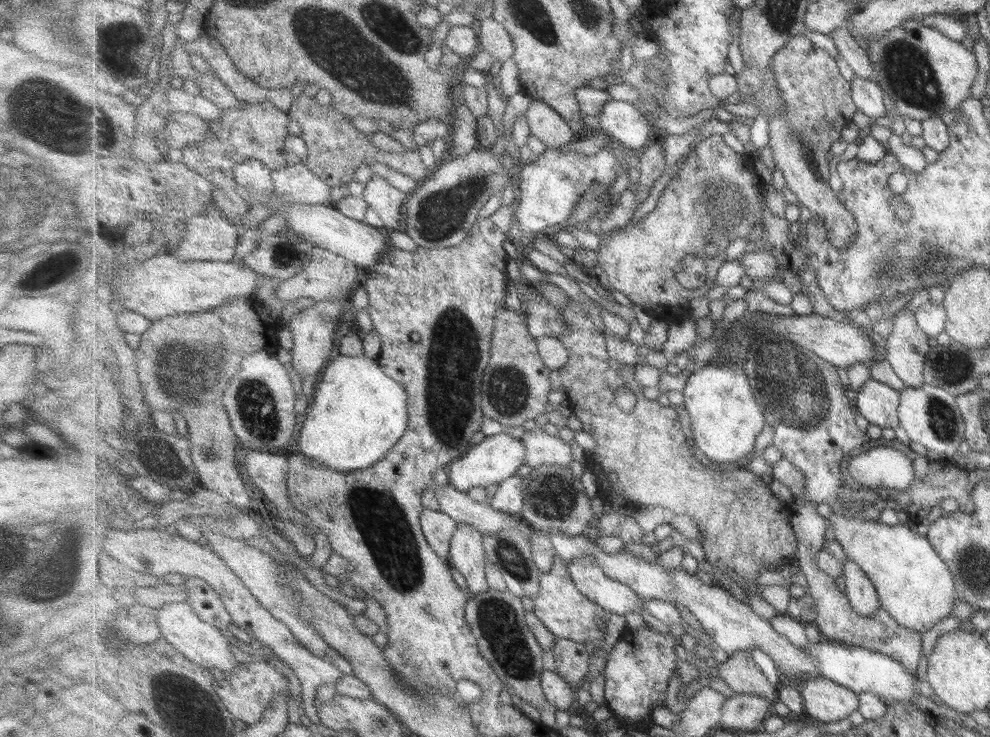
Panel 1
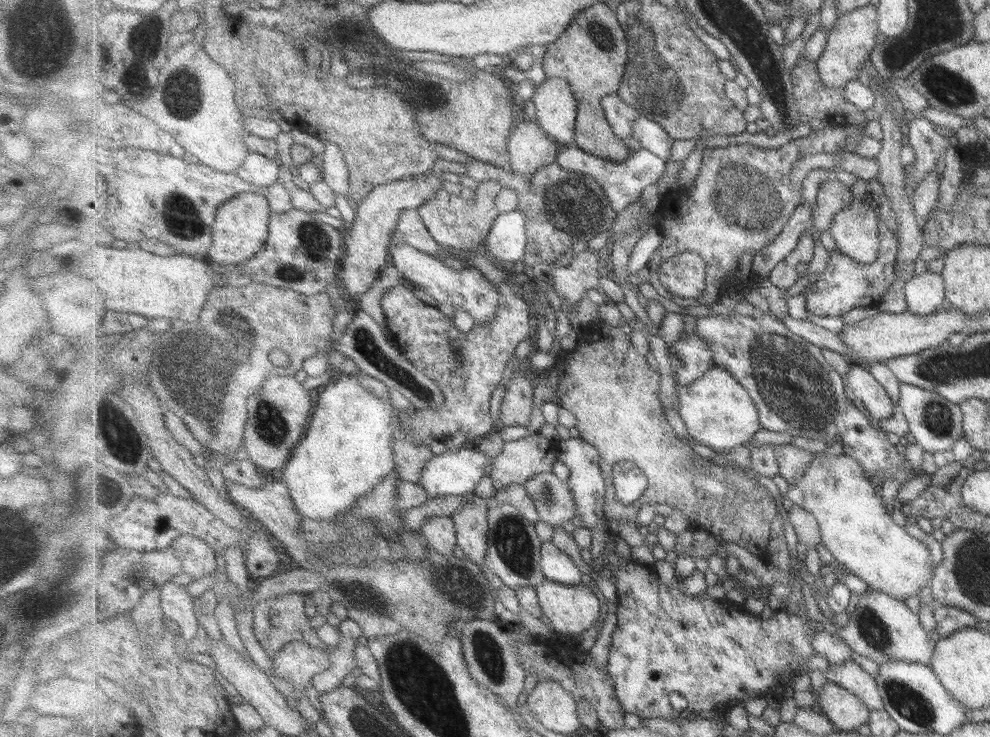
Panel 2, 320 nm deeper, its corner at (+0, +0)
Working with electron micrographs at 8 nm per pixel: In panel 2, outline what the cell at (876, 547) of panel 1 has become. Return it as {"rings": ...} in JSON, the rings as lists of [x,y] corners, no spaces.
{"rings":[[[814,455],[811,464],[803,473],[803,478],[790,485],[785,494],[794,505],[807,509],[819,521],[822,544],[830,554],[843,564],[848,573],[863,580],[870,589],[875,589],[899,600],[917,596],[923,586],[929,586],[935,566],[930,550],[918,538],[911,536],[906,526],[898,526],[891,518],[889,507],[884,505],[864,466],[851,455]]]}

